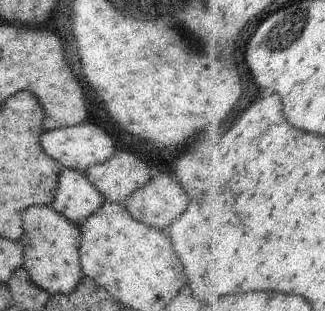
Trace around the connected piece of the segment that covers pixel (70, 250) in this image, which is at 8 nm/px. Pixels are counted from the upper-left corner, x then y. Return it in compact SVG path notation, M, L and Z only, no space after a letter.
M52 205L29 206L21 214L24 236L19 240L24 247L23 267L28 272L31 281L51 295L67 295L82 281L79 248L81 232L62 214L58 214Z

